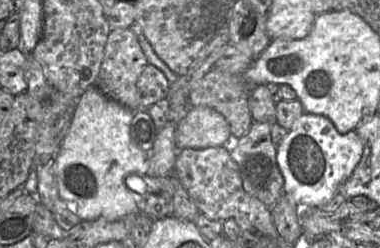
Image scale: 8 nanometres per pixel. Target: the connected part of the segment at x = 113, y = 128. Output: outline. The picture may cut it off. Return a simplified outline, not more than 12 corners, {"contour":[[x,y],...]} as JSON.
{"contour":[[95,85],[75,103],[54,174],[82,221],[140,212],[133,110]]}

